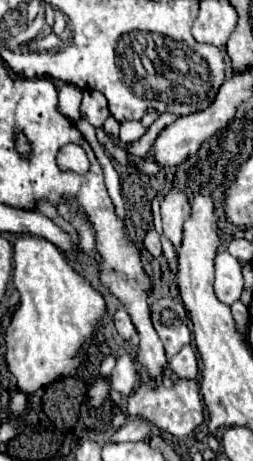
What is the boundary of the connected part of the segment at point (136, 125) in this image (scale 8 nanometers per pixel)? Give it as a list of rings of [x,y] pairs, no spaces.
[[[136,120],[120,124],[120,144],[130,144],[130,142],[138,140],[144,134],[144,130],[146,128],[140,122],[136,122]]]

